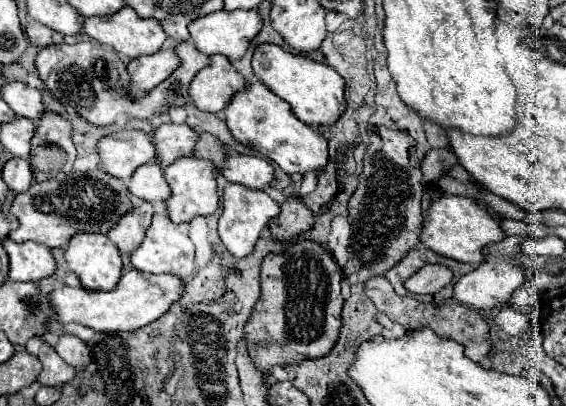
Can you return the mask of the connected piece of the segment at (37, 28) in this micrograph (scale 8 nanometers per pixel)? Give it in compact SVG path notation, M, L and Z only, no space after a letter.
M29 22L27 24L27 38L33 46L37 48L47 48L51 44L61 44L63 42L63 36L39 22Z

